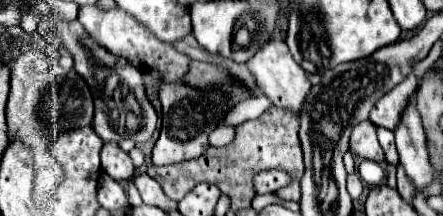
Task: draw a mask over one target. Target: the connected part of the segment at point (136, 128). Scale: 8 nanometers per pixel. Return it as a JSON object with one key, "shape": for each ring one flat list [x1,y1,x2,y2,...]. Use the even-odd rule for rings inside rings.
{"shape":[[78,21,58,25,56,37,74,57,74,69,84,77,84,81,88,83,88,87,92,91,94,105,96,105,92,129,96,131,96,135,104,143,108,143,108,141,118,143,122,139,146,143,156,129,158,115,156,115,156,109,152,107,152,103,146,97,142,73,136,67,132,67,126,59,118,59,118,57,110,55,106,49,102,49,100,45,96,45,86,35,86,31,82,29,82,25]]}

